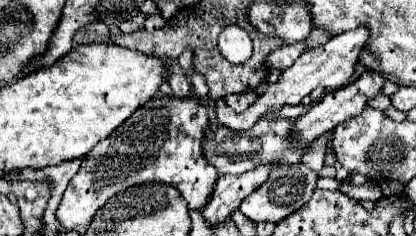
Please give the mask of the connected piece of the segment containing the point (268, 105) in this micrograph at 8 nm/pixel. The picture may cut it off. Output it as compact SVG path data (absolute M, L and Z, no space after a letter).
M359 27L359 29L353 29L353 31L345 31L345 33L339 33L335 37L331 37L325 45L319 45L319 47L313 47L313 49L307 49L289 69L283 71L283 75L279 77L277 83L269 85L267 91L263 95L257 97L255 105L251 105L251 109L247 109L247 113L233 113L227 105L225 105L225 99L219 97L215 101L217 105L217 119L221 125L229 127L229 129L235 129L235 131L245 131L245 129L251 129L251 125L265 117L267 111L277 111L281 105L289 103L289 105L297 105L301 103L301 99L305 95L309 95L315 87L325 87L325 89L339 89L339 87L345 87L349 83L349 79L353 77L355 73L355 65L359 61L359 55L361 55L361 49L365 47L369 39L369 29L367 27Z

